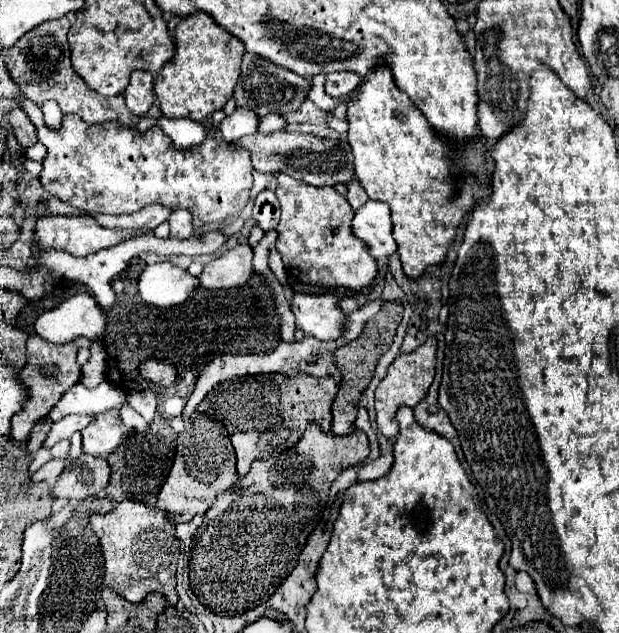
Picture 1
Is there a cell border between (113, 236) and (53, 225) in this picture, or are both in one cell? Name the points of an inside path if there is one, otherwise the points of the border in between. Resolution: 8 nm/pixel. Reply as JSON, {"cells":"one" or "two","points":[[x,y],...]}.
{"cells":"one","points":[[72,228]]}

